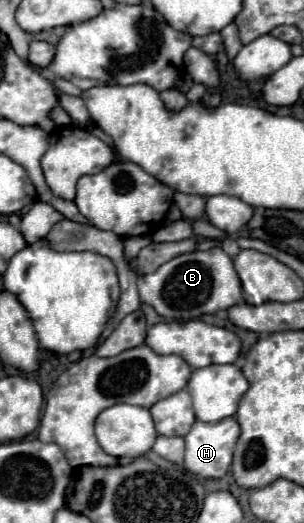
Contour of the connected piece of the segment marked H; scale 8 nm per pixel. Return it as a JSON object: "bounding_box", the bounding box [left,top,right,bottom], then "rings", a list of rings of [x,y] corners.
{"bounding_box":[185,418,239,478],"rings":[[[225,418],[221,422],[215,424],[207,424],[207,422],[195,422],[189,430],[189,434],[185,436],[185,468],[201,478],[223,478],[231,466],[231,458],[233,458],[233,446],[237,442],[237,434],[239,434],[239,426],[235,418]]]}

